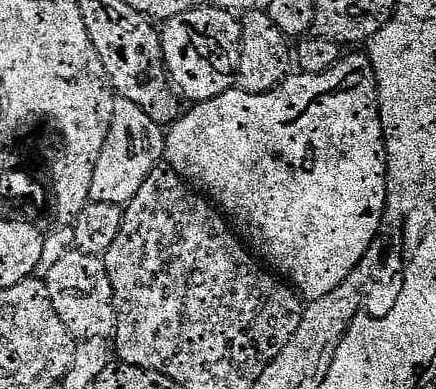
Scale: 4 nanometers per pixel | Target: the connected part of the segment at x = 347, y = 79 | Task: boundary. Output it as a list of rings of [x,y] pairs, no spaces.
[[[348,52],[344,55],[340,56],[338,60],[333,63],[326,71],[322,71],[320,73],[308,73],[308,72],[292,72],[280,81],[279,84],[275,85],[272,89],[262,92],[262,93],[252,93],[250,94],[247,90],[240,89],[232,89],[228,92],[224,92],[212,100],[208,100],[207,102],[200,102],[189,107],[190,111],[183,113],[181,117],[179,117],[178,121],[173,123],[165,131],[164,134],[164,162],[165,165],[169,166],[171,170],[176,171],[180,175],[181,178],[185,178],[187,183],[195,184],[194,182],[202,181],[204,185],[210,189],[209,197],[213,199],[215,203],[220,207],[221,213],[225,215],[227,219],[233,220],[235,223],[243,222],[242,230],[240,229],[241,237],[244,239],[245,245],[249,247],[251,251],[275,275],[281,276],[303,299],[309,300],[310,302],[315,302],[316,300],[320,300],[321,298],[326,298],[328,296],[328,292],[332,292],[337,286],[343,285],[346,281],[346,277],[349,274],[354,273],[354,269],[359,266],[362,261],[369,255],[370,247],[375,245],[376,239],[374,238],[378,234],[378,229],[382,226],[382,217],[388,214],[386,208],[386,138],[382,135],[382,121],[380,120],[380,112],[378,111],[378,81],[376,80],[376,72],[372,68],[372,64],[370,63],[369,57],[365,54],[350,54],[354,52]]]

